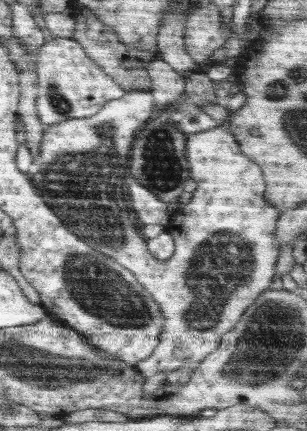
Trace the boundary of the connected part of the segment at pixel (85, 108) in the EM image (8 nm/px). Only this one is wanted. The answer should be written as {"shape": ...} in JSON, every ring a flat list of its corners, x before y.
{"shape":[[53,34,53,40,45,42,37,58,36,110,41,124,46,128,71,120,97,114,110,100,121,98,125,90,115,84,93,60,86,56,83,46,70,35]]}

